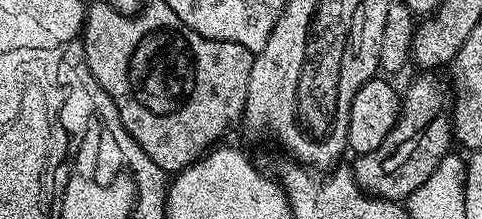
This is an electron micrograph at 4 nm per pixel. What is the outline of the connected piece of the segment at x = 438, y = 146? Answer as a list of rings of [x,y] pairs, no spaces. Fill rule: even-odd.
[[[434,72],[427,73],[426,98],[401,99],[401,110],[395,126],[375,151],[359,154],[352,162],[354,181],[361,190],[374,198],[386,198],[401,203],[412,196],[452,150],[452,110],[448,86]],[[451,142],[451,146],[450,146]]]

